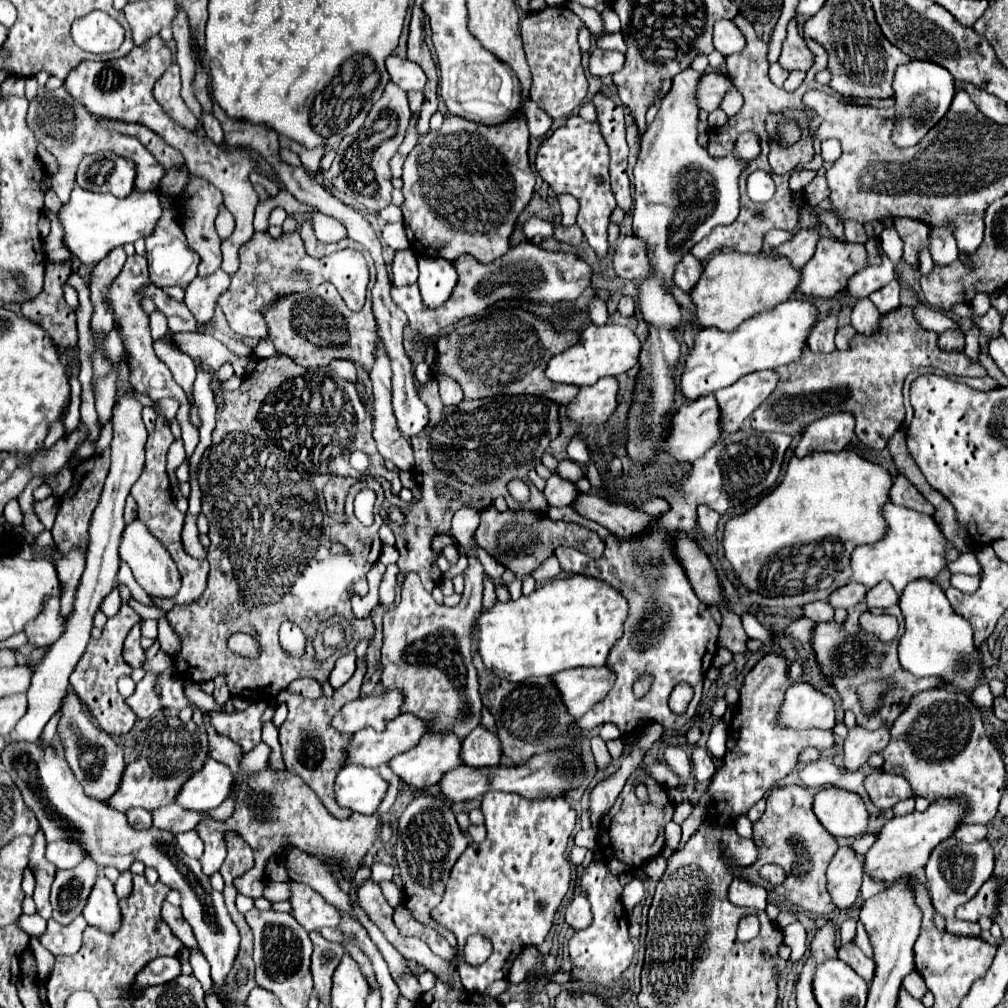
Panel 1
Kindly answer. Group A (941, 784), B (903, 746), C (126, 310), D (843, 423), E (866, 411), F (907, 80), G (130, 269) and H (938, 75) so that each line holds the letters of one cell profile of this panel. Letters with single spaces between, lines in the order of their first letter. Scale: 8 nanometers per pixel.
A B
C G
D
E
F H

